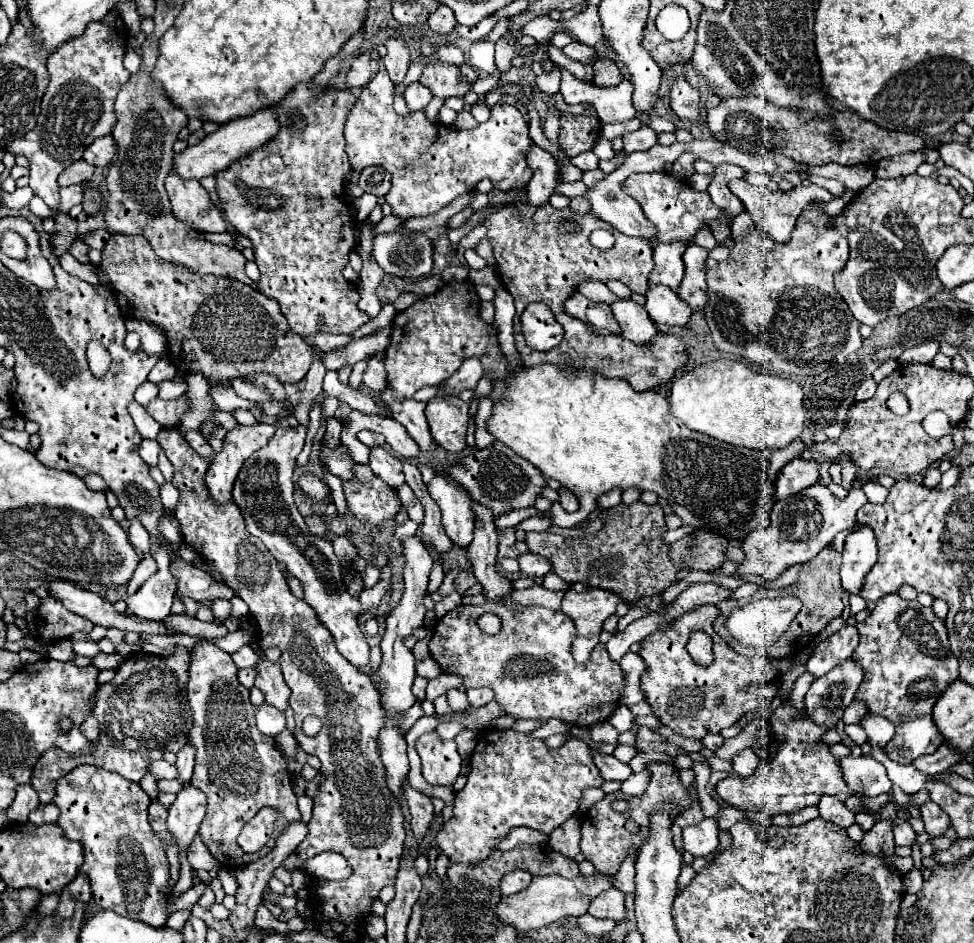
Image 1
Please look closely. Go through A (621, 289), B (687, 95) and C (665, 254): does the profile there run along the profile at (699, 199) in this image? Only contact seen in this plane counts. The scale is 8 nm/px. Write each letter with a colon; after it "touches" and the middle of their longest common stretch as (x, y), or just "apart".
A: apart
B: apart
C: touches (672, 241)

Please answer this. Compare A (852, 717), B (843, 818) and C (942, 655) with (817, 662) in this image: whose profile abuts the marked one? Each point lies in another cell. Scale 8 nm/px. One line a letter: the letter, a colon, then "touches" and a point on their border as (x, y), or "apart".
A: apart
B: apart
C: touches (858, 640)

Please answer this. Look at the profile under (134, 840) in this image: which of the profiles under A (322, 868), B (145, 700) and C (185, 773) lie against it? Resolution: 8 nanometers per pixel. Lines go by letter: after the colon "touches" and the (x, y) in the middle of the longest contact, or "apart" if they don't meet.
A: apart
B: touches (94, 765)
C: apart

